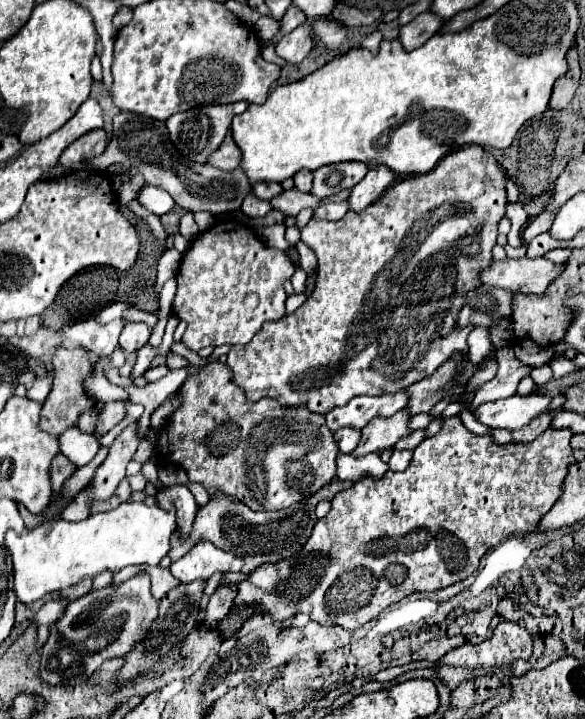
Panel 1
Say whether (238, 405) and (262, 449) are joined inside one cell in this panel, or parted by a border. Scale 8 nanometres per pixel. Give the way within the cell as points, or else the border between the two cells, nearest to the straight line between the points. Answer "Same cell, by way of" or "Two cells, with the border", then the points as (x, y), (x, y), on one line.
Same cell, by way of (246, 431), (247, 440)

